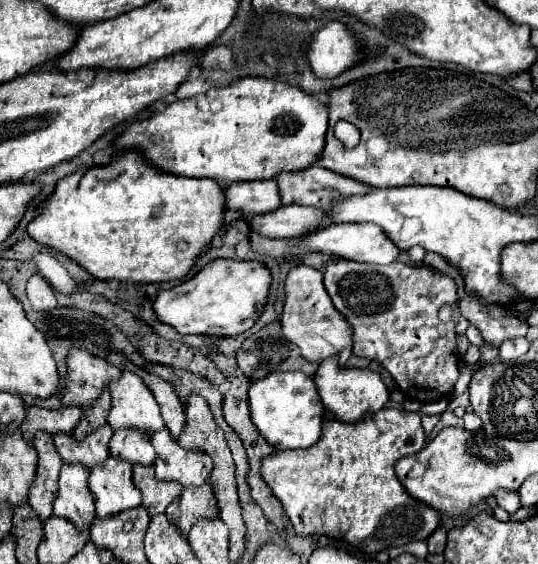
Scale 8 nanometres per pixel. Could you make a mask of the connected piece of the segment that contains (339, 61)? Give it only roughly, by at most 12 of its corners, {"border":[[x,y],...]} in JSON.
{"border":[[339,22],[313,34],[307,58],[319,78],[361,62],[359,42]]}

